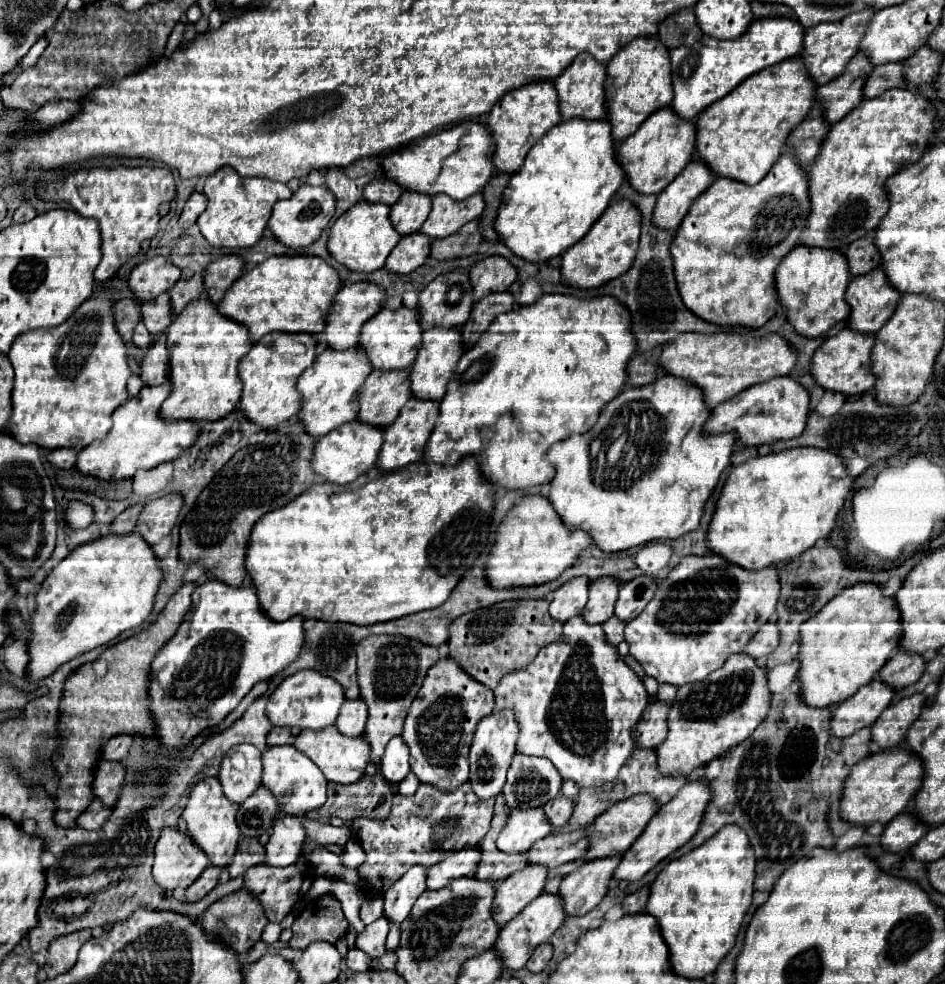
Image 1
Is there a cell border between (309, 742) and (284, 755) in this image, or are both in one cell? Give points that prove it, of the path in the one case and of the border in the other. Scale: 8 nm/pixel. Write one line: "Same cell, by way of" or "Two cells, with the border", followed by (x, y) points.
Two cells, with the border (291, 744), (297, 750), (305, 753), (320, 768), (327, 782)

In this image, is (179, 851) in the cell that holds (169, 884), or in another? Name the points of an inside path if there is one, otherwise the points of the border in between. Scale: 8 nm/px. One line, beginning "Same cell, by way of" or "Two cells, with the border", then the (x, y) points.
Same cell, by way of (166, 867)

